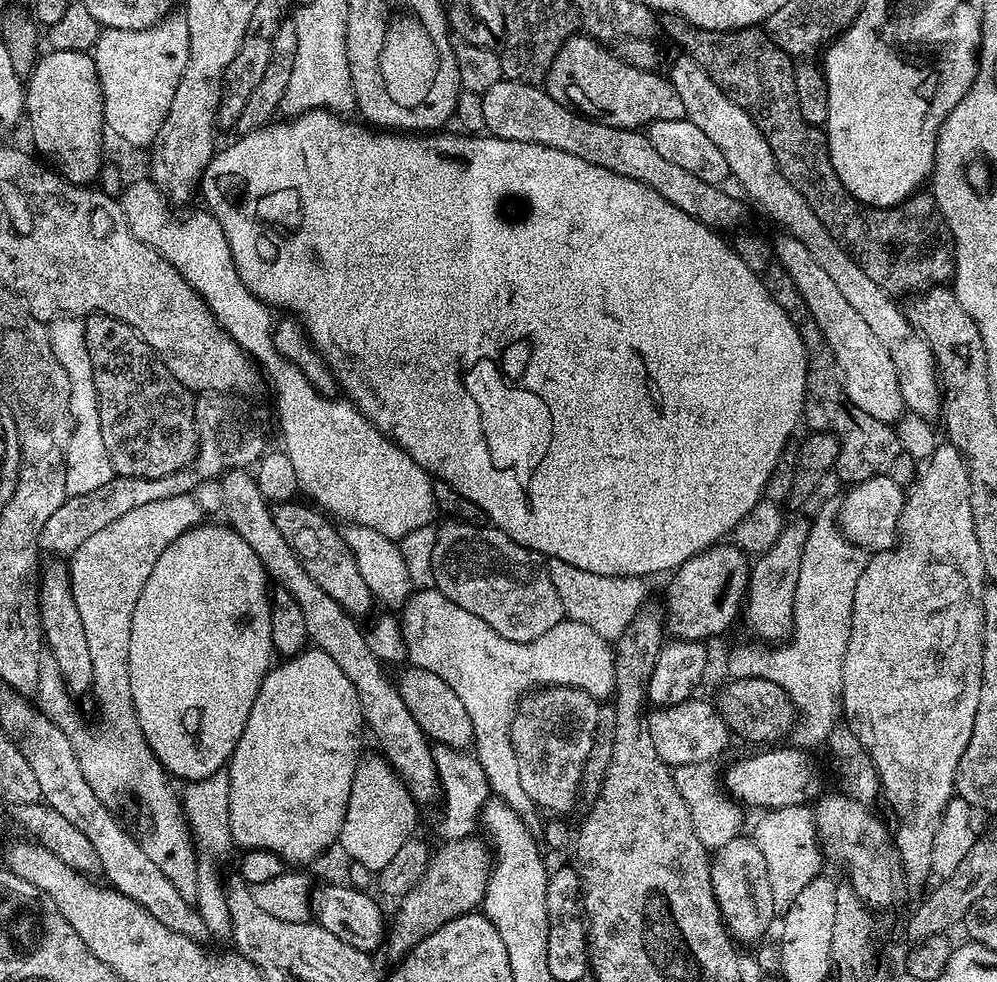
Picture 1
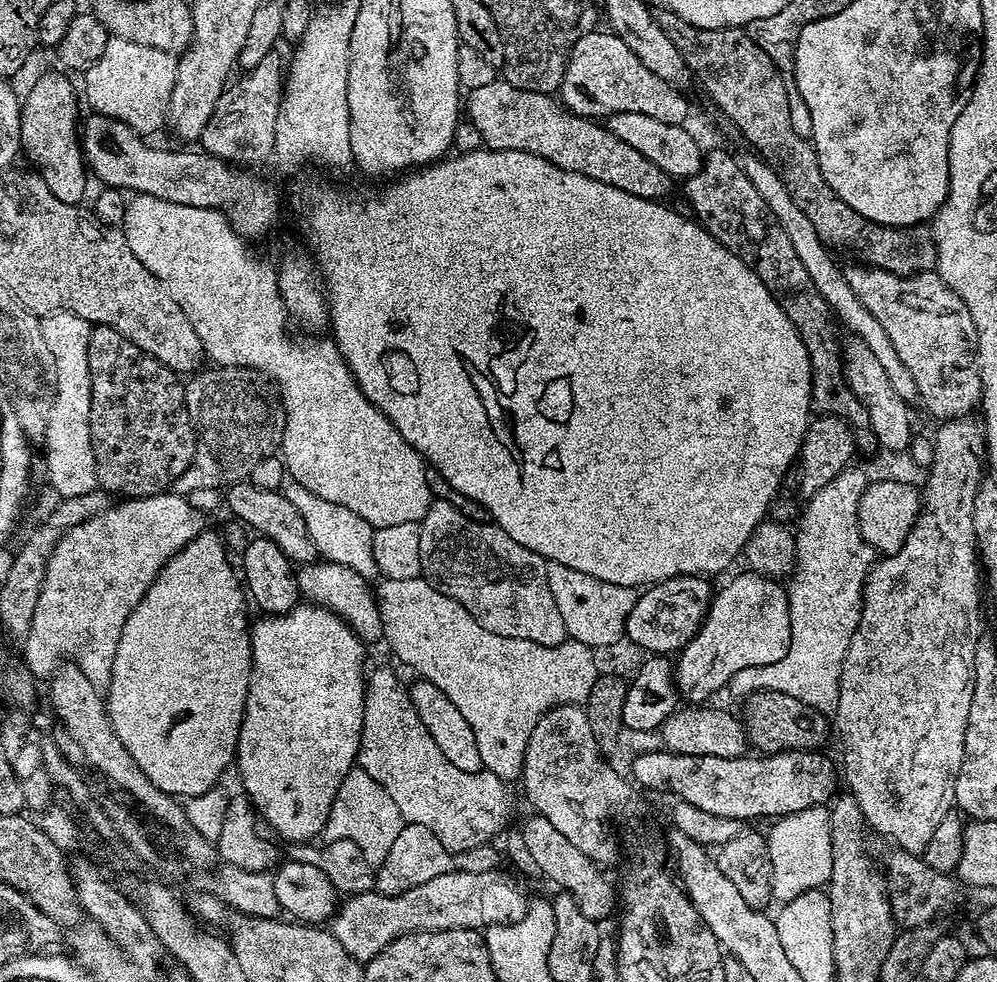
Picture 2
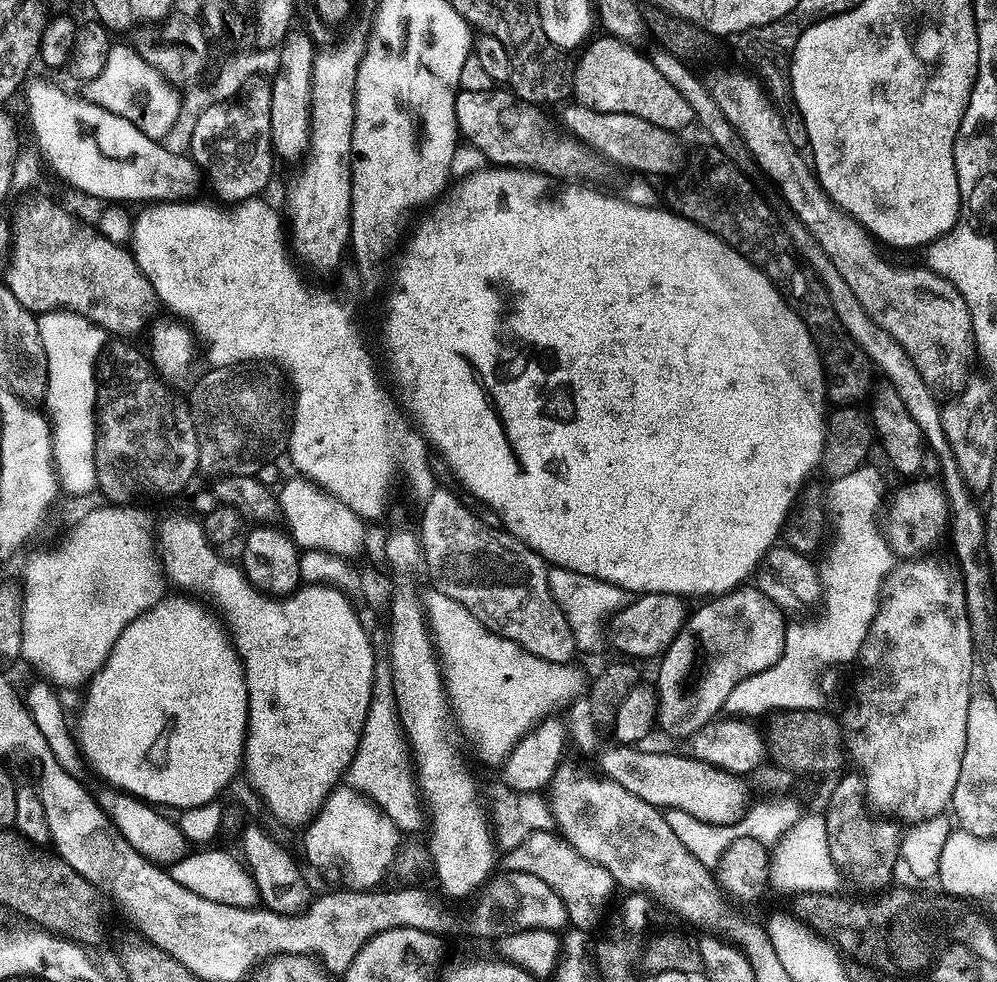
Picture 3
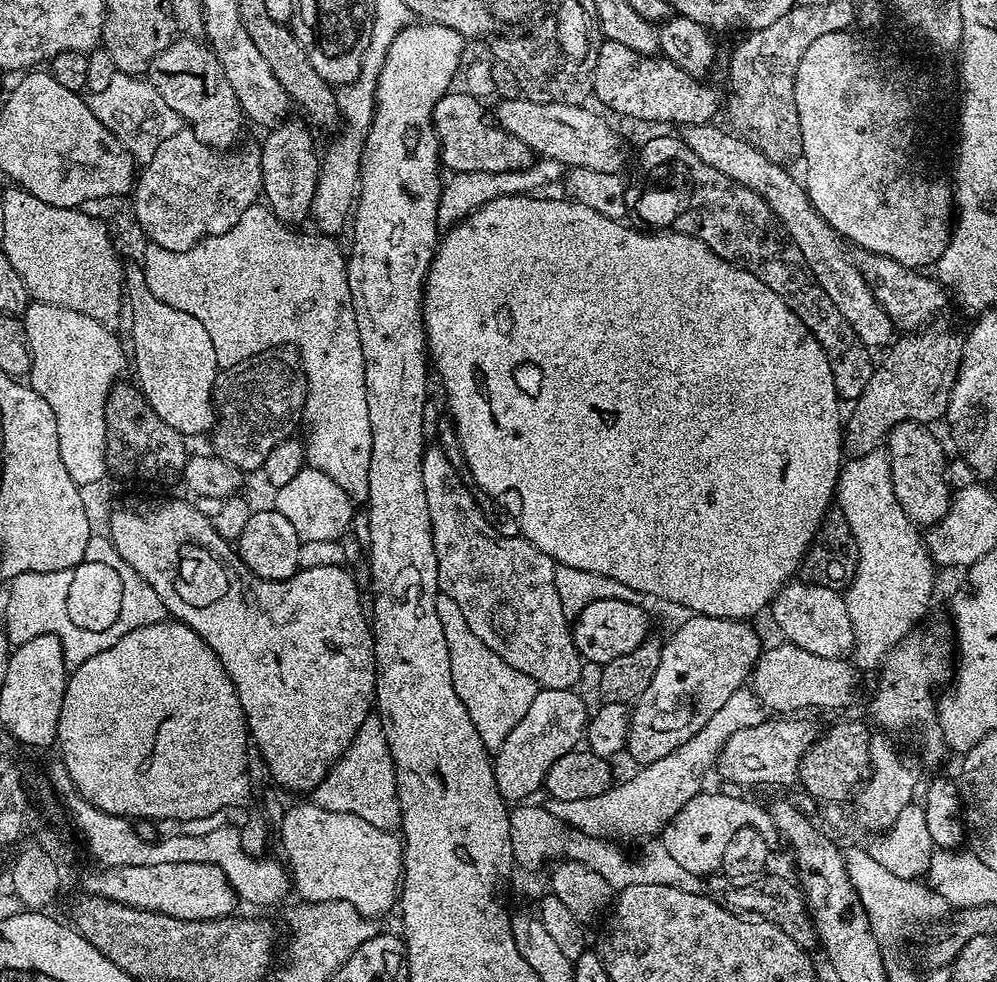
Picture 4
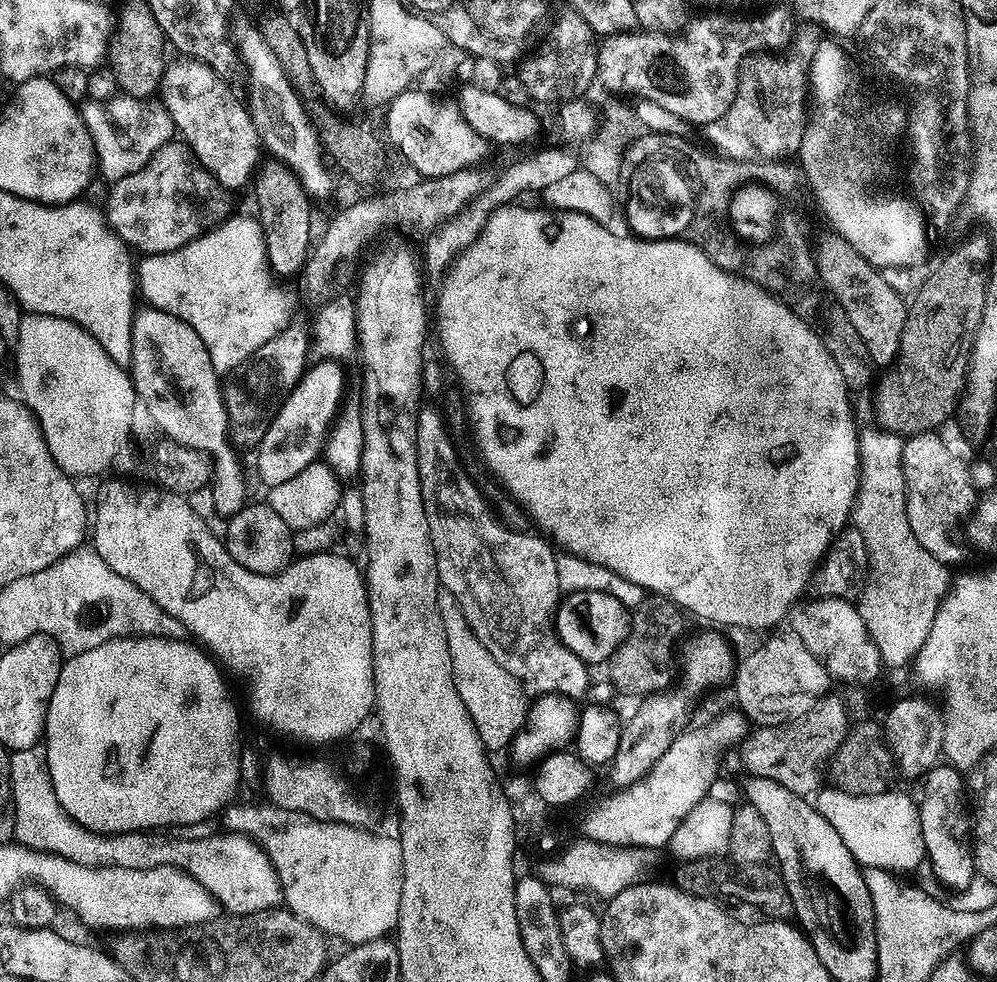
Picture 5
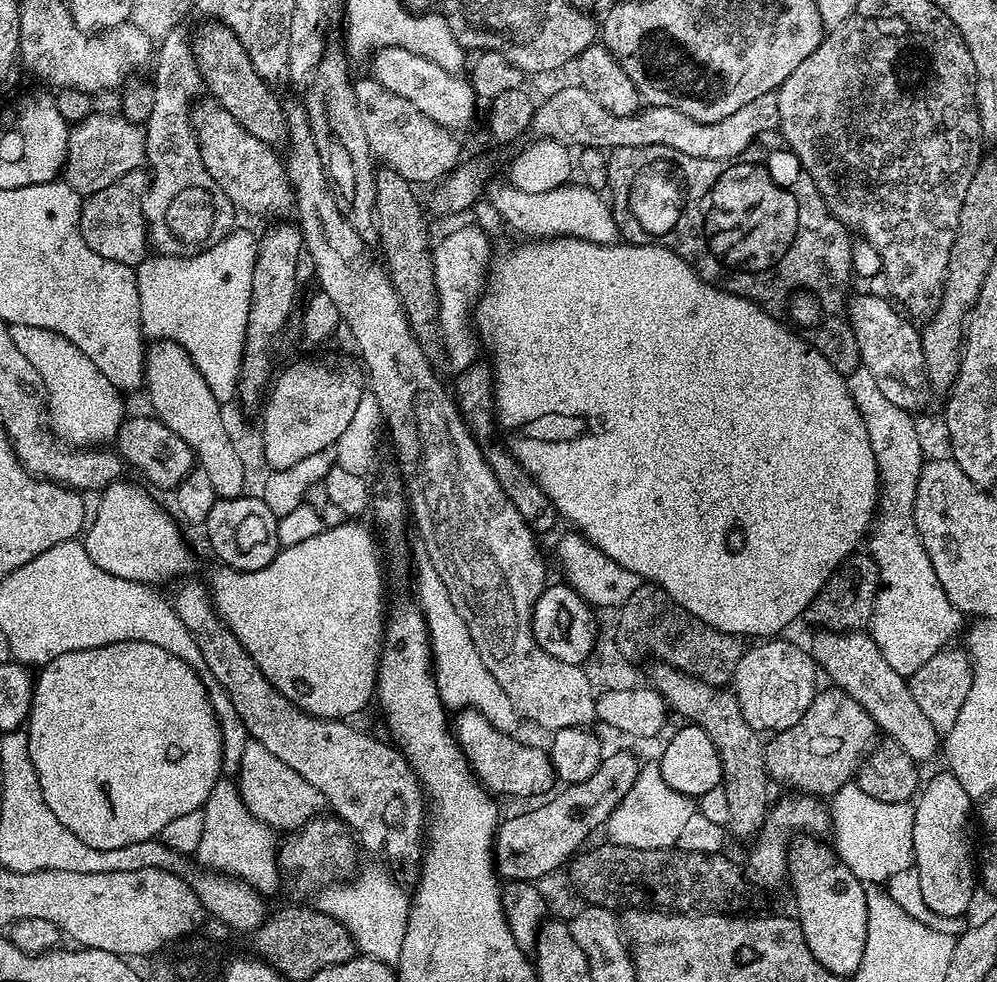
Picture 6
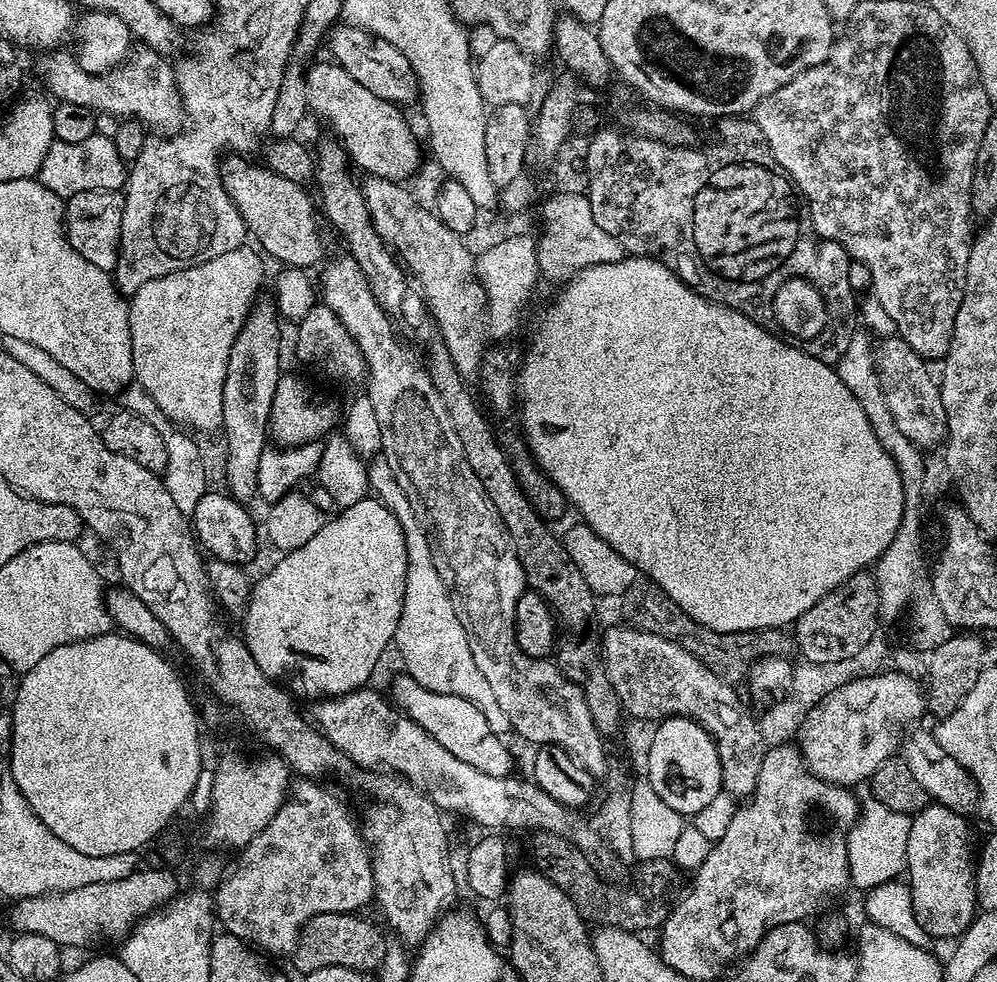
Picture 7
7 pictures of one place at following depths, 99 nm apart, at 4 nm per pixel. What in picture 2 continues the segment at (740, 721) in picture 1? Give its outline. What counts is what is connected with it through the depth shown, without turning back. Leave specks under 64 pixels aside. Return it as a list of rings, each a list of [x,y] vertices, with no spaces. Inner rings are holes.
[[[753,692],[747,699],[742,723],[749,745],[761,753],[816,750],[827,738],[828,728],[830,732],[830,720],[825,713],[785,692]]]

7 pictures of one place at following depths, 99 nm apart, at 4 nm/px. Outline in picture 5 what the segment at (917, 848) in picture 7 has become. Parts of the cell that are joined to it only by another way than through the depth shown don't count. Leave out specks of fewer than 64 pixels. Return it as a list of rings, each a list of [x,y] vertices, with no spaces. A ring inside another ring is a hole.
[[[941,762],[924,773],[924,789],[918,795],[922,842],[931,875],[936,875],[946,887],[954,888],[953,890],[968,888],[977,875],[976,863],[972,857],[973,817],[970,815],[970,800],[966,795],[966,780],[960,776],[963,776],[961,769]]]

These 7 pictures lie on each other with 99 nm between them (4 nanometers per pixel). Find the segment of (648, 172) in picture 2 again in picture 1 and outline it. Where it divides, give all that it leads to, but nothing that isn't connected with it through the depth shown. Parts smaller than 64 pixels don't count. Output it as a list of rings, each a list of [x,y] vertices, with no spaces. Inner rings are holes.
[[[501,78],[497,84],[490,86],[490,90],[482,93],[479,100],[480,116],[491,135],[503,140],[530,142],[566,150],[566,154],[594,162],[614,174],[622,174],[631,180],[648,184],[655,192],[662,194],[666,202],[678,206],[678,210],[701,220],[713,230],[725,230],[744,212],[743,206],[730,193],[723,192],[723,187],[702,182],[702,178],[694,178],[690,170],[682,170],[682,166],[666,162],[666,158],[662,158],[662,154],[658,154],[658,150],[650,146],[643,131],[599,124],[597,120],[590,120],[579,112],[573,112],[571,108],[554,102],[554,98],[550,98],[543,87],[531,82],[519,84]]]

